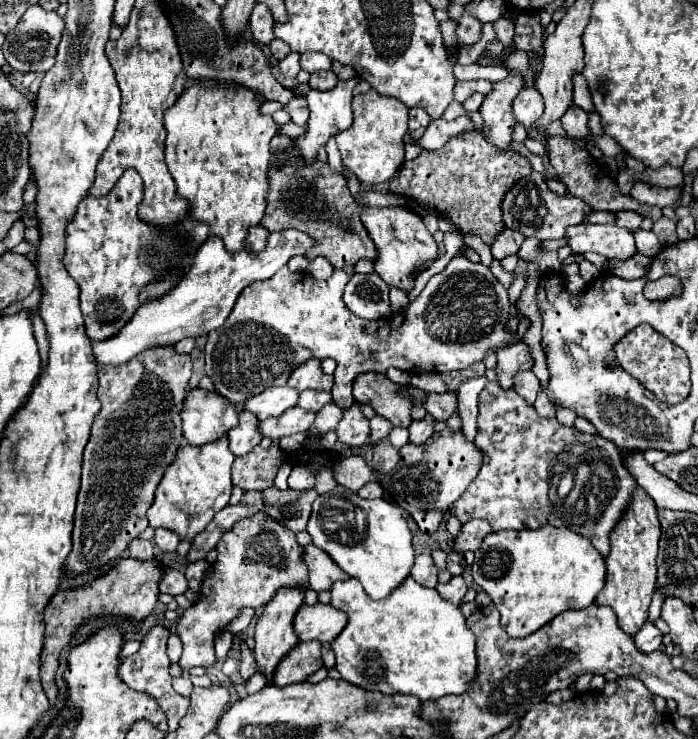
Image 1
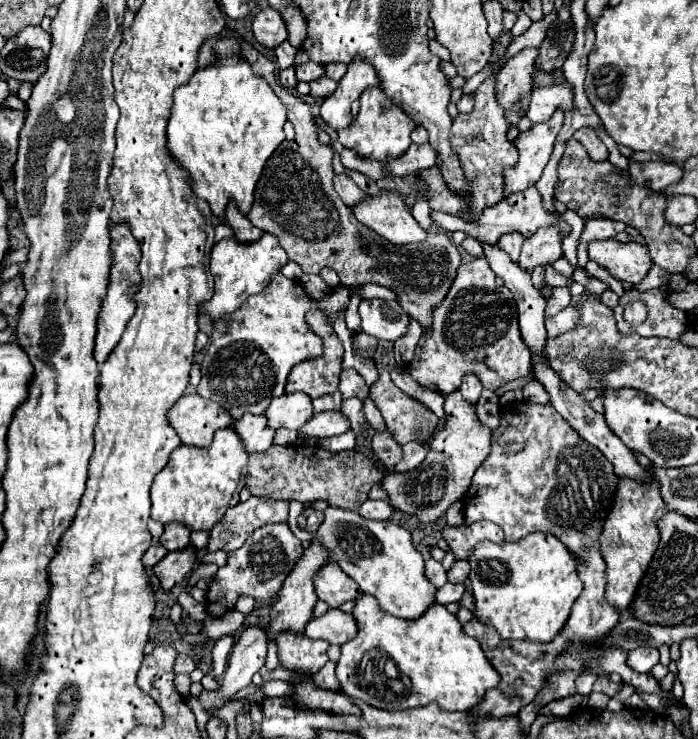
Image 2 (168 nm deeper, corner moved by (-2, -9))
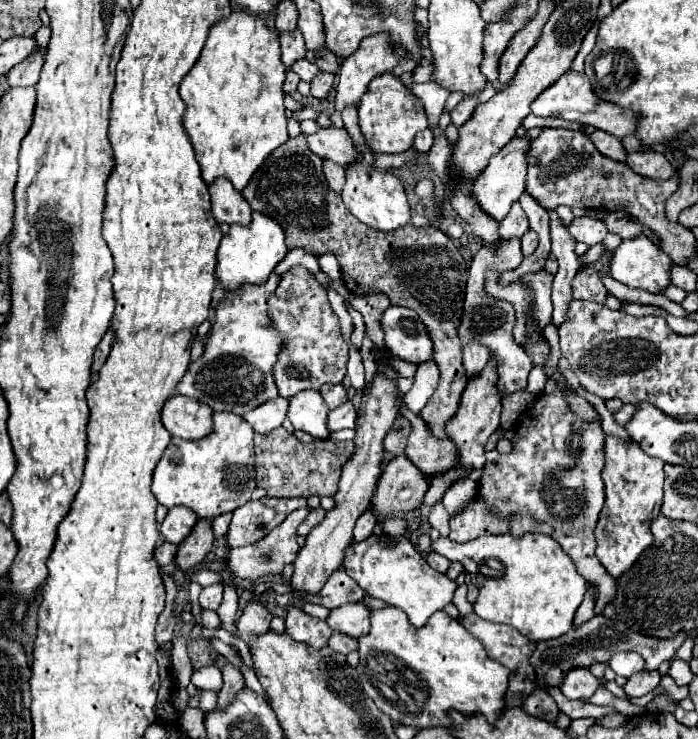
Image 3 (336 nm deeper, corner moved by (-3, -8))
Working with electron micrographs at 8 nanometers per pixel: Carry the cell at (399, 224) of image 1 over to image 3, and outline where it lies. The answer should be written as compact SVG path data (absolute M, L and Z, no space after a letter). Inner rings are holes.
M347 108L343 110L343 122L345 122L345 130L349 132L349 136L353 138L357 150L363 152L363 160L359 164L349 166L345 172L345 188L341 192L343 202L347 206L347 210L359 218L363 224L367 224L369 228L375 230L383 230L383 232L393 232L399 230L401 226L411 222L411 212L409 212L409 202L405 196L405 188L401 184L399 178L395 178L391 172L379 172L375 168L371 168L371 150L365 146L363 136L359 134L359 126L357 126L357 108Z

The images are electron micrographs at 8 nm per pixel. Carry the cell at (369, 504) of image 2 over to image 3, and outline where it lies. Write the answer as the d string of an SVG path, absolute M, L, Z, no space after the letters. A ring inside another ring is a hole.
M367 506L367 510L359 516L355 524L355 540L365 540L373 532L375 524L377 524L377 516L373 514L373 506Z

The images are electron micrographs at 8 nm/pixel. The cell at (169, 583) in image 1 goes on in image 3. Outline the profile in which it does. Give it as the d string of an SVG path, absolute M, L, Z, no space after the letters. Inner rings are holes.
M201 610L201 624L205 626L205 628L219 628L219 624L221 624L221 620L219 620L219 616L217 616L217 612L213 612L213 610Z

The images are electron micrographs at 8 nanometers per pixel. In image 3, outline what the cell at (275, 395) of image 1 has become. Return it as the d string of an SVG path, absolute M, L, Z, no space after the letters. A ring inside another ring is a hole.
M301 390L293 398L289 398L287 418L291 420L295 430L303 430L315 438L327 438L327 414L329 408L319 392Z

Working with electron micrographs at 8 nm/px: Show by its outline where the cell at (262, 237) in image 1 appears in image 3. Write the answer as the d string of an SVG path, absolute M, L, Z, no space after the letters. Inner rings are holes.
M217 178L215 184L209 186L211 194L211 204L213 204L213 218L219 224L239 224L239 226L249 226L251 222L251 208L233 188L233 184L225 178Z

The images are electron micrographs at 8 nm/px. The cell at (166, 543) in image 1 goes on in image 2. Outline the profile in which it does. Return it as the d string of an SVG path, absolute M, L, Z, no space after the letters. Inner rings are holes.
M166 523L164 533L160 535L160 543L164 547L168 547L168 551L184 549L190 543L190 533L192 531L188 531L188 527L184 523Z

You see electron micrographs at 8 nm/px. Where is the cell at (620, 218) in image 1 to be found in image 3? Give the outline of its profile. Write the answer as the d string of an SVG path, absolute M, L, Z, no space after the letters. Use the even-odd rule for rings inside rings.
M593 216L575 218L567 228L569 228L569 232L573 234L573 238L577 242L583 242L587 246L603 242L603 238L609 234L605 222L599 220L599 218L593 218Z

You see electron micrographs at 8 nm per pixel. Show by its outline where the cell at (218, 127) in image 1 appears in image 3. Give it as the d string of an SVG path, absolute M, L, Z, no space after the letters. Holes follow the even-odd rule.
M237 9L223 22L211 28L197 64L179 86L179 96L187 106L183 114L183 128L193 144L203 180L207 184L213 184L217 178L227 178L235 186L235 190L243 190L255 170L263 164L263 160L277 146L287 142L289 136L283 106L285 66L279 56L279 36L273 34L257 15Z

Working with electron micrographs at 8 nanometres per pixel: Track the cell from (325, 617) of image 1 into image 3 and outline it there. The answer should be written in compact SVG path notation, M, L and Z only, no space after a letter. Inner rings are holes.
M361 602L345 604L331 610L325 622L335 632L343 632L351 638L359 638L369 632L369 608L365 608Z

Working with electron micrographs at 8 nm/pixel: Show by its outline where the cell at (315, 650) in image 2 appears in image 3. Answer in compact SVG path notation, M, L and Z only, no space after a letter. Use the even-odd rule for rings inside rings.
M289 608L285 618L285 634L289 634L293 640L305 642L307 646L313 646L315 650L321 650L327 646L331 630L325 620L311 618L299 608Z

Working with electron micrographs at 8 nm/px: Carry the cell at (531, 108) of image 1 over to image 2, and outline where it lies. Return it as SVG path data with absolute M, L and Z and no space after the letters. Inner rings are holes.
M568 81L564 83L554 83L548 87L536 87L530 97L530 107L526 111L526 117L532 123L542 123L548 121L556 109L572 111L572 85Z

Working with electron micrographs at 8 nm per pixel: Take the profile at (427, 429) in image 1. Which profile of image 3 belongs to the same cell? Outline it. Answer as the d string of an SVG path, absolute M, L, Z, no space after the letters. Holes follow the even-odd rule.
M397 456L393 460L389 460L389 464L385 466L375 496L371 498L371 504L375 508L377 518L383 522L383 532L387 536L399 536L405 534L405 522L403 522L403 514L417 508L427 492L429 484L425 480L425 474L421 474L421 470L417 470L417 466L413 466L413 462L409 462L407 456Z

